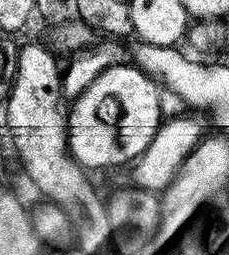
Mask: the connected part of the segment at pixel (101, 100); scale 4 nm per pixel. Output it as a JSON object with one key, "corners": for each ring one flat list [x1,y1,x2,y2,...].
{"corners":[[130,64,113,65,101,74,75,97,74,105,68,110,67,149,78,166,90,165,97,169,100,165,125,165,136,162,143,151,155,139,157,128,163,124,161,117,161,97,157,94,159,85,148,73]]}

